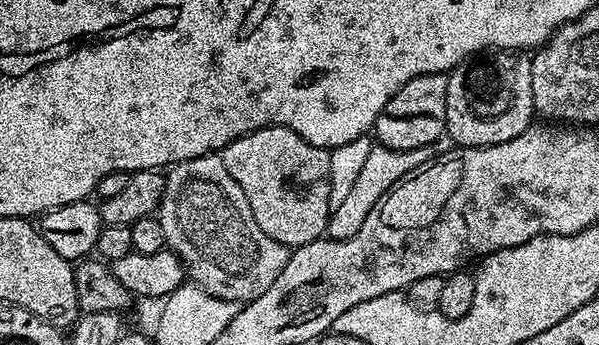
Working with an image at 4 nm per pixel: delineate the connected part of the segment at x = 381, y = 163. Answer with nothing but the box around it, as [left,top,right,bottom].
[326,144,436,240]

